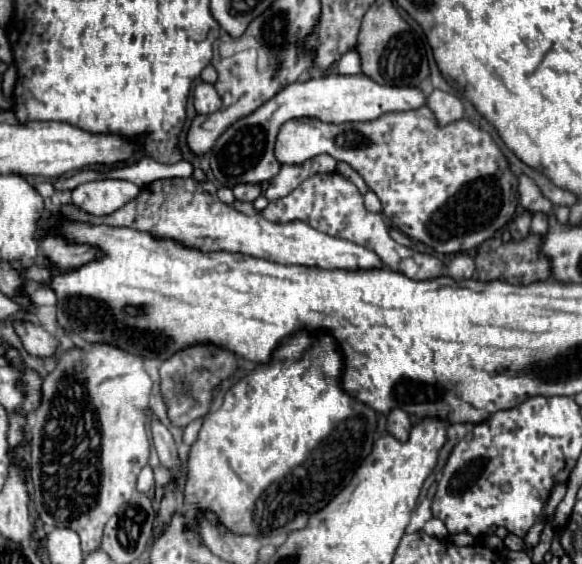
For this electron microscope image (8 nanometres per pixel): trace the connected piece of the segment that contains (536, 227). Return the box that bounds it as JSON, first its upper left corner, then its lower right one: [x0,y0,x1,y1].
[530,213,548,235]

